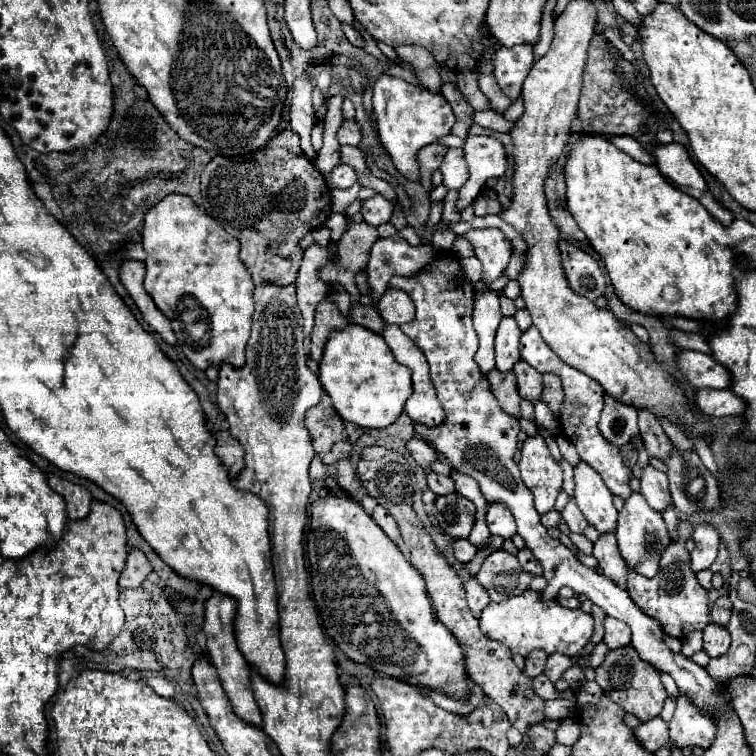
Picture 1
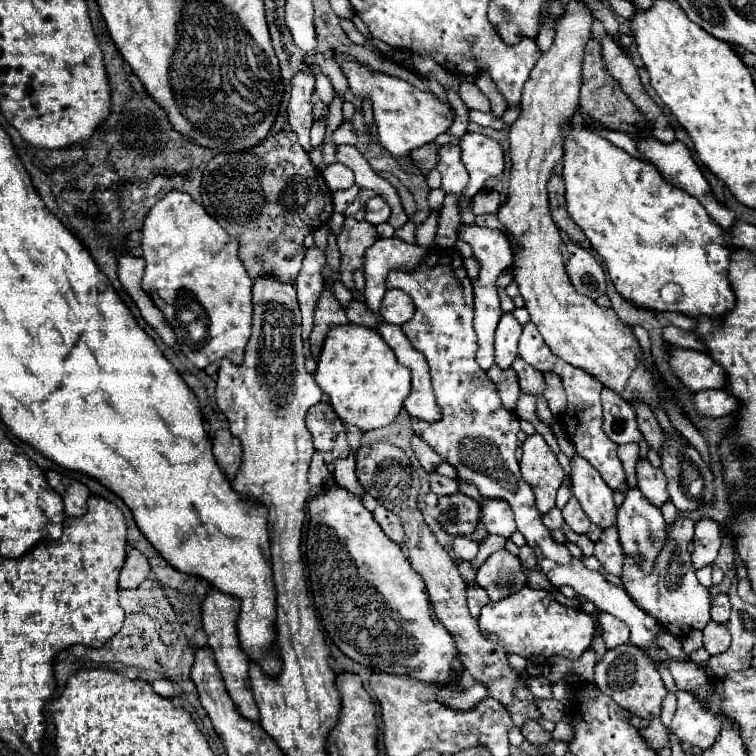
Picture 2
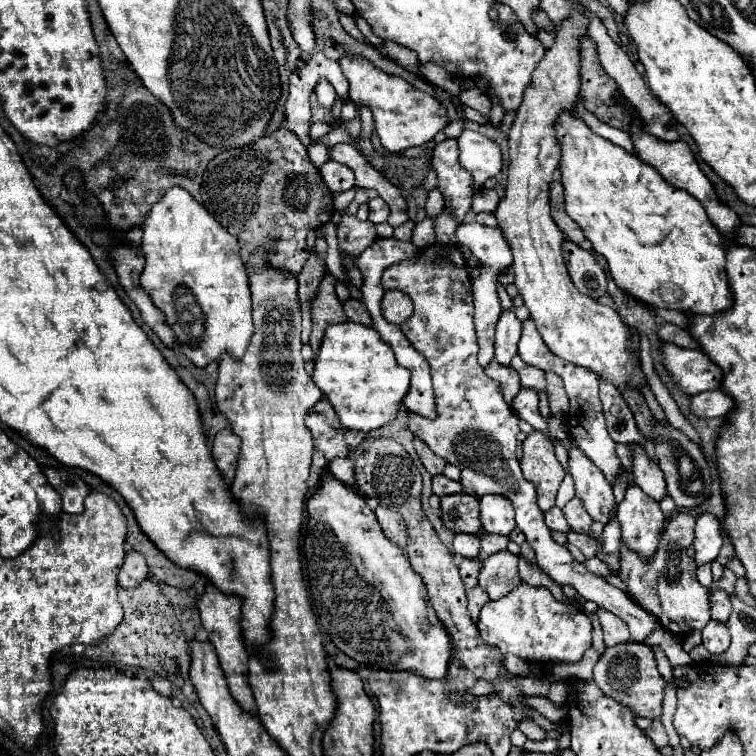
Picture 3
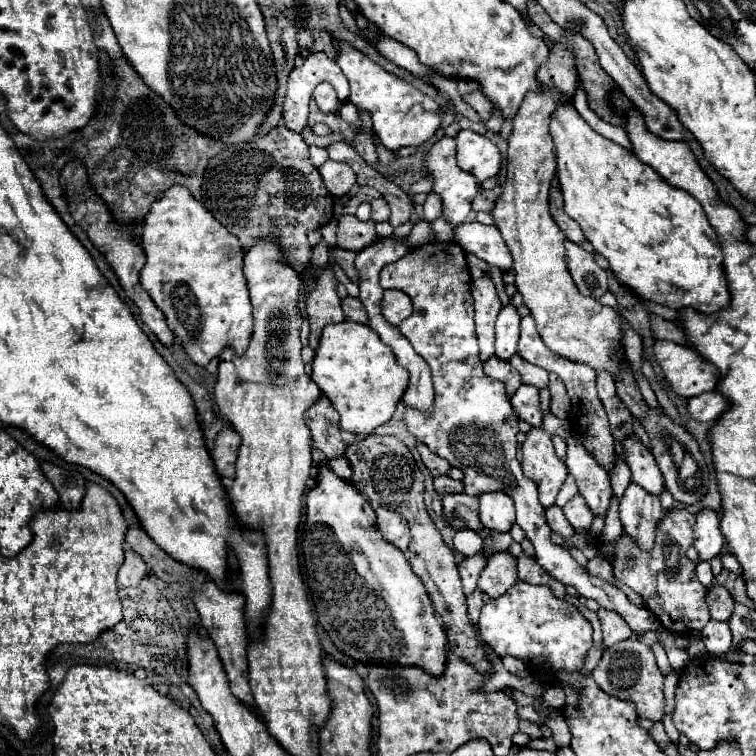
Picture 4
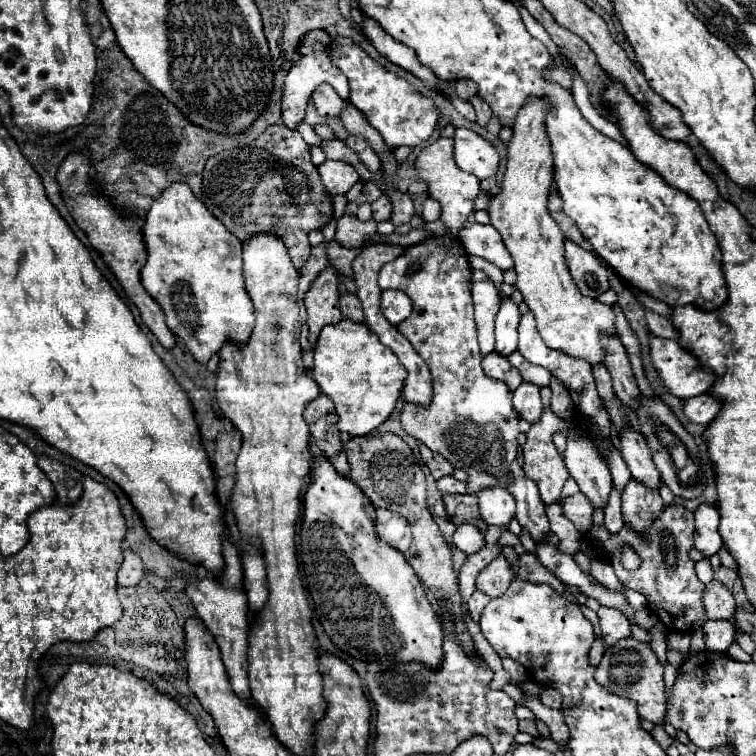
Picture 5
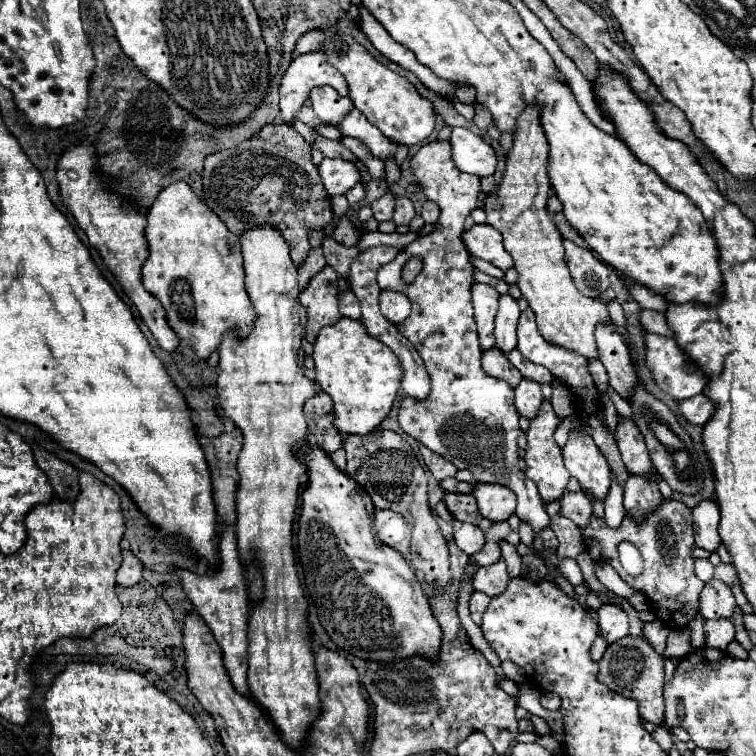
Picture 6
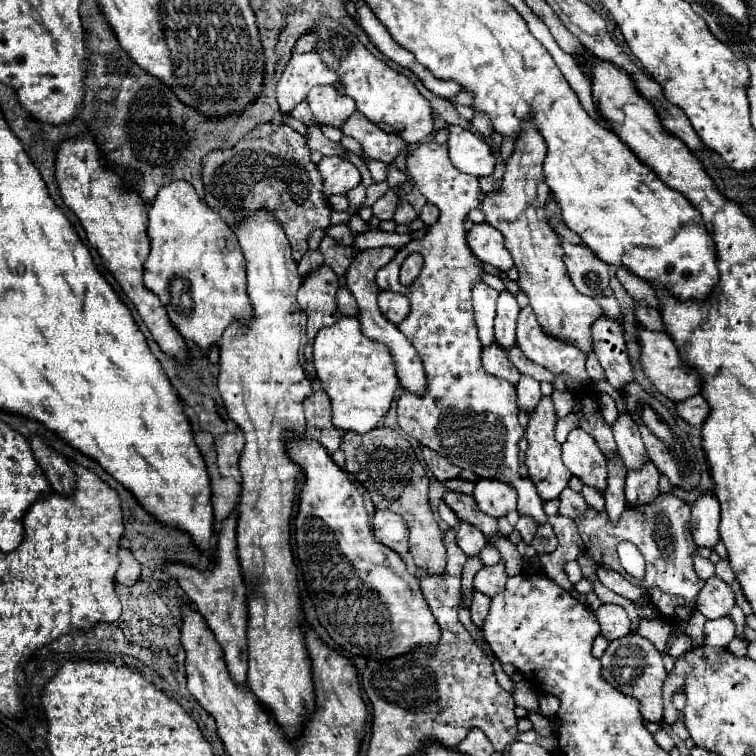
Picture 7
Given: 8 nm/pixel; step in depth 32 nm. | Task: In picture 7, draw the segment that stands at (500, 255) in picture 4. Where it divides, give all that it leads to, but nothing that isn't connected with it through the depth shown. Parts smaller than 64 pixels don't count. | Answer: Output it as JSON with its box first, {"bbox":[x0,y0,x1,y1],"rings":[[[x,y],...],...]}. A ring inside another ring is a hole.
{"bbox":[468,222,514,270],"rings":[[[486,222],[472,226],[472,230],[468,232],[468,246],[472,246],[472,254],[476,254],[482,262],[488,262],[502,270],[510,270],[514,266],[512,256],[504,246],[502,234]]]}

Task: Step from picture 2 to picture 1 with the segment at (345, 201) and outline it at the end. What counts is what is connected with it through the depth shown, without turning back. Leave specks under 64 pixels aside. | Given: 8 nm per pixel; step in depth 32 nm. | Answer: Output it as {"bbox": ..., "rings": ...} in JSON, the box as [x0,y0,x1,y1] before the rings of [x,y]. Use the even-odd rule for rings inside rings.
{"bbox":[331,182,360,213],"rings":[[[356,182],[348,189],[334,189],[331,191],[332,211],[344,213],[345,209],[356,200],[360,191],[360,183]]]}

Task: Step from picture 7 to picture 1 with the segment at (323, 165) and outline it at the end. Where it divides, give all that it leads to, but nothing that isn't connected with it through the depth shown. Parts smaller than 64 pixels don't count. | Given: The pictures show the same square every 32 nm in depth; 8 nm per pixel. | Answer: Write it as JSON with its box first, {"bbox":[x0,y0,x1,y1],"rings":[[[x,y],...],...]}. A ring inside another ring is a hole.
{"bbox":[328,164,356,188],"rings":[[[338,164],[328,176],[328,184],[332,188],[350,188],[354,182],[356,182],[356,172],[348,164]]]}

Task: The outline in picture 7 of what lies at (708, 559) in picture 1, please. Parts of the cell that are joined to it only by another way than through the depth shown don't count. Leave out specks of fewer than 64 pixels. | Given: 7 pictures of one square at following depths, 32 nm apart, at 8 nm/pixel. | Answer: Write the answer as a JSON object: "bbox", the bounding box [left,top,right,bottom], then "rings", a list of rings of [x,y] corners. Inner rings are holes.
{"bbox":[692,494,720,550],"rings":[[[704,494],[692,506],[692,534],[694,542],[702,548],[714,550],[718,544],[718,522],[720,522],[720,506],[714,494]]]}

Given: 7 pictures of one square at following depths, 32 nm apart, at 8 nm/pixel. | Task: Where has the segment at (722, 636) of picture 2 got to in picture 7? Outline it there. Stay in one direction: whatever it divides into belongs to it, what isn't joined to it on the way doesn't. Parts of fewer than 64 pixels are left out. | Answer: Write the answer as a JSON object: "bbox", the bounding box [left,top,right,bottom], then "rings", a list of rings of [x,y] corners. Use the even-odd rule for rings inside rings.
{"bbox":[704,618,734,648],"rings":[[[730,618],[706,620],[704,634],[706,634],[706,638],[704,638],[704,644],[706,646],[726,648],[728,642],[734,638],[734,622]]]}

